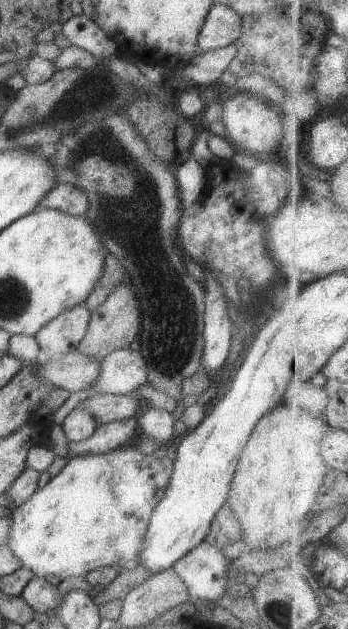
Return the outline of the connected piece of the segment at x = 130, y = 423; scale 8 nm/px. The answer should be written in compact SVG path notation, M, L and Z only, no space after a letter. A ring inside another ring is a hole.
M134 418L99 424L91 437L80 442L69 442L69 457L83 454L102 454L123 447L131 439L136 428Z

